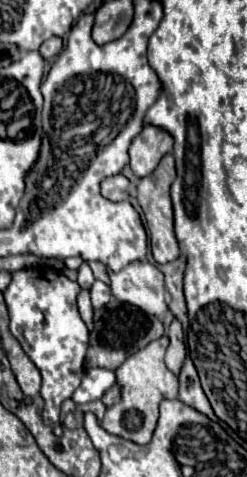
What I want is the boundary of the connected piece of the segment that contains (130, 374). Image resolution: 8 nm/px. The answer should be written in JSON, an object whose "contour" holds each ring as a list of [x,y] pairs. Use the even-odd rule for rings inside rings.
{"contour":[[[163,335],[161,339],[151,341],[147,347],[143,347],[137,353],[133,353],[131,357],[127,357],[127,361],[115,371],[117,381],[123,387],[123,399],[119,403],[107,407],[105,419],[101,421],[105,431],[109,431],[111,435],[129,439],[137,445],[147,445],[151,441],[157,419],[159,419],[159,403],[163,401],[163,393],[167,399],[173,399],[173,397],[177,397],[177,387],[179,387],[177,375],[173,375],[165,367],[165,361],[163,361],[167,345],[169,345],[169,339],[167,339],[167,335]]]}

